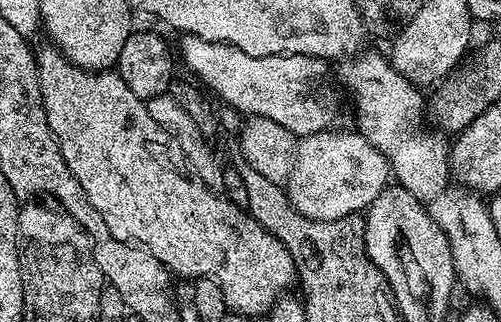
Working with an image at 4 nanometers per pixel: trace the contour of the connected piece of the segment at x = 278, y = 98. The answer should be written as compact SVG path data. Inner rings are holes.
M183 34L181 39L182 59L186 62L187 69L195 75L193 78L207 92L215 91L226 102L227 108L246 117L255 115L256 117L264 117L268 121L276 121L276 125L284 125L284 129L291 131L295 137L328 131L335 126L334 118L337 117L338 111L334 108L333 101L326 96L326 87L322 84L326 79L327 67L323 60L314 59L310 55L252 57L231 46L230 43L213 43L212 41L204 41L204 37L187 34Z

